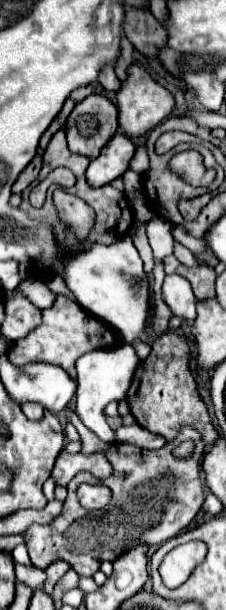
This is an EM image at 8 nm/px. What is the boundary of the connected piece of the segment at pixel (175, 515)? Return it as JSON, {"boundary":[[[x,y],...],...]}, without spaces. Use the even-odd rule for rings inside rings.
{"boundary":[[[183,427],[183,431],[177,435],[175,441],[167,443],[163,449],[159,451],[147,451],[147,449],[141,449],[141,447],[133,447],[133,445],[119,445],[117,449],[105,453],[107,459],[111,461],[111,465],[115,465],[113,469],[113,475],[101,483],[105,483],[111,491],[113,491],[113,501],[107,509],[103,511],[87,511],[79,505],[77,501],[77,487],[81,483],[97,483],[97,479],[89,473],[79,473],[71,479],[71,483],[67,485],[67,499],[65,499],[65,513],[59,515],[59,519],[53,519],[47,527],[39,527],[39,525],[33,525],[27,533],[25,533],[25,539],[27,539],[27,549],[29,549],[29,557],[31,561],[35,563],[37,569],[47,569],[47,565],[51,565],[53,561],[61,559],[61,561],[67,561],[71,567],[75,567],[75,571],[79,575],[93,575],[97,569],[99,569],[99,563],[101,561],[115,561],[119,557],[121,551],[127,551],[139,543],[147,543],[151,547],[175,537],[181,529],[185,529],[193,517],[197,515],[197,511],[201,509],[203,505],[203,499],[205,499],[205,489],[201,487],[201,473],[199,473],[199,465],[201,465],[201,457],[203,457],[203,441],[199,437],[199,433],[195,433],[195,429],[189,429],[189,427]],[[187,439],[193,439],[197,441],[199,439],[199,445],[197,445],[197,451],[193,449],[191,457],[187,459],[177,459],[173,455],[175,447]]]}

